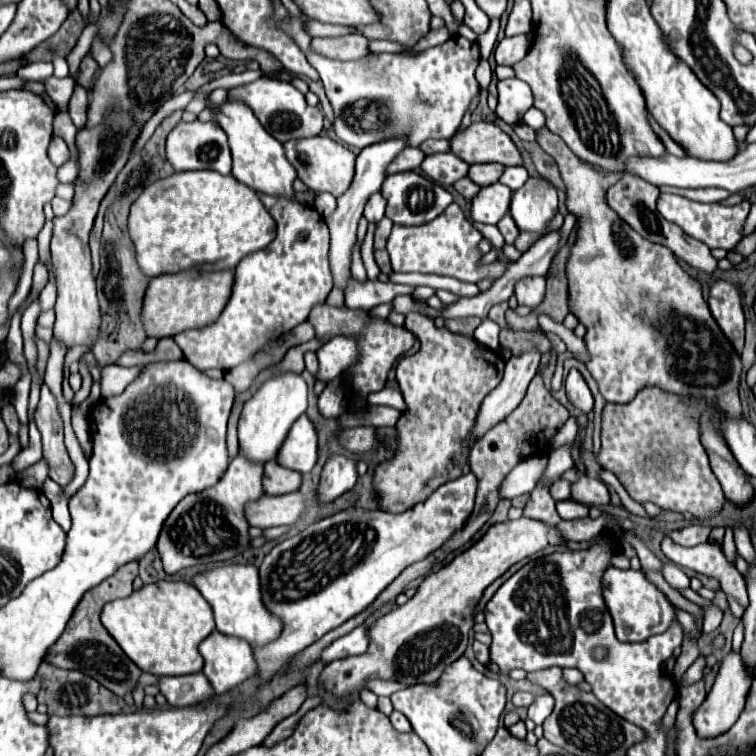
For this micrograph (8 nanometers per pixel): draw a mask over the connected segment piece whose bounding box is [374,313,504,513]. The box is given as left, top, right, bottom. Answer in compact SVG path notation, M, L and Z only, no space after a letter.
M410 313L406 317L404 327L412 331L420 339L420 351L414 355L406 355L396 365L396 379L402 389L406 411L396 423L396 441L398 447L394 455L380 463L374 475L374 487L380 493L380 503L384 511L402 513L416 503L426 501L440 485L470 473L468 455L470 455L470 433L478 419L478 409L484 397L502 381L504 373L504 359L500 353L490 351L488 347L480 345L474 337L458 335L448 329L434 327L432 319L426 319L420 313Z

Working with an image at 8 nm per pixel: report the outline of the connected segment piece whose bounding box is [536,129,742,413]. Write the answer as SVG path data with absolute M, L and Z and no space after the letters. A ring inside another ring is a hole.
M540 129L536 141L540 143L540 147L548 155L554 157L554 161L556 161L560 173L562 173L562 179L566 183L566 205L568 205L568 211L578 217L578 225L580 225L580 229L578 229L578 241L572 247L572 255L570 255L568 265L566 265L566 271L568 271L568 291L570 291L570 309L578 317L578 321L582 325L586 325L586 329L588 329L588 333L584 335L584 345L586 345L586 351L588 351L588 357L590 357L588 363L586 363L586 367L592 373L592 377L598 381L598 387L600 387L600 393L604 395L604 399L610 401L610 403L630 403L636 397L638 389L642 389L642 385L662 385L662 389L670 389L674 393L686 393L690 397L718 397L720 399L718 403L722 405L722 409L730 409L730 413L742 413L740 403L736 399L736 395L738 395L738 379L740 379L740 355L736 353L736 349L732 347L732 343L724 337L722 329L718 327L716 319L712 317L712 313L708 309L708 303L702 297L702 289L700 289L698 281L694 281L676 263L674 253L670 253L670 249L666 249L664 245L654 245L654 243L646 241L644 237L640 237L638 233L634 233L634 229L630 229L630 225L626 225L614 211L610 211L610 207L606 205L604 193L606 193L606 185L612 185L612 181L618 181L618 177L614 177L614 175L600 175L600 173L588 169L588 165L582 163L570 151L570 147L558 135L550 133L548 129Z

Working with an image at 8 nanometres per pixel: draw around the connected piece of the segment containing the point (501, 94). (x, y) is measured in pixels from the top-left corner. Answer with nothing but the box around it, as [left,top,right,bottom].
[496,77,534,125]

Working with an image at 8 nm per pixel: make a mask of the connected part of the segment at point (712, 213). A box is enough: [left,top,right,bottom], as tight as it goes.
[658,193,750,251]

